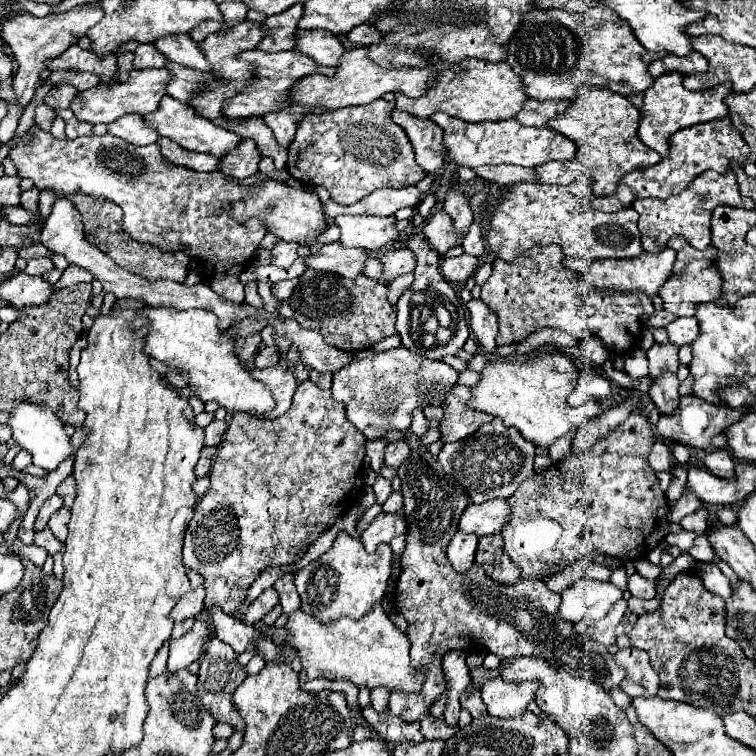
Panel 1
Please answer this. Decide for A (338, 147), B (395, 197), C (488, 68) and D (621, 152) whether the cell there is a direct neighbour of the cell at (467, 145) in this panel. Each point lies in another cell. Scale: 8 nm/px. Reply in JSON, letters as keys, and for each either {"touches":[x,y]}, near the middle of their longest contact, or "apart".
{"A":"apart","B":"apart","C":{"touches":[467,120]},"D":{"touches":[566,138]}}

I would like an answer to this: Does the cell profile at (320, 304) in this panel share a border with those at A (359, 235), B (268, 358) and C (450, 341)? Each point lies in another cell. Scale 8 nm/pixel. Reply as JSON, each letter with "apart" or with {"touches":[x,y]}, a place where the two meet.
{"A":"apart","B":"apart","C":{"touches":[395,322]}}

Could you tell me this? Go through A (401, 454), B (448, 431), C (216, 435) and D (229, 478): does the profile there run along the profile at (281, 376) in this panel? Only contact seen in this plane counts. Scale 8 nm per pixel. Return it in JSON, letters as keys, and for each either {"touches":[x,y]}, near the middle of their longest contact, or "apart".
{"A":"apart","B":"apart","C":"apart","D":{"touches":[286,411]}}

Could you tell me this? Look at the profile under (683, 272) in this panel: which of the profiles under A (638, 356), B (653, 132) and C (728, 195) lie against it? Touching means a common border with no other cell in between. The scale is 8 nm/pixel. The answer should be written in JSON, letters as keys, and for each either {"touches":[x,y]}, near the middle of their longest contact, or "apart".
{"A":"apart","B":"apart","C":{"touches":[687,241]}}

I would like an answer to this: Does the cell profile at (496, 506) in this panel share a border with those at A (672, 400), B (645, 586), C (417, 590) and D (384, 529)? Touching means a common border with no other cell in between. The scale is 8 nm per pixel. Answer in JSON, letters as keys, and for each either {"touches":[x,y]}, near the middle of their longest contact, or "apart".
{"A":"apart","B":"apart","C":{"touches":[461,514]},"D":"apart"}

